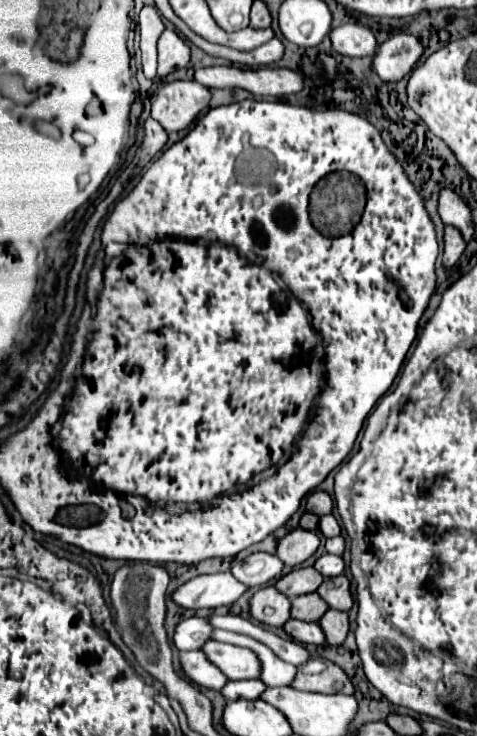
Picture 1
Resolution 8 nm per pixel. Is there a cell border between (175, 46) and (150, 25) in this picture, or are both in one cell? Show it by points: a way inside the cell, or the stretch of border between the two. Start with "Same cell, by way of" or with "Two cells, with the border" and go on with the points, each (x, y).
Two cells, with the border (158, 80), (157, 43), (160, 39), (160, 36), (162, 35), (162, 32), (165, 29)

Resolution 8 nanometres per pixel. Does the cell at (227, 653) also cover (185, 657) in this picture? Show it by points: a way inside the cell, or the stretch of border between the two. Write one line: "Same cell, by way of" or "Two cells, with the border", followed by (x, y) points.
Two cells, with the border (203, 651), (204, 654), (206, 654), (206, 656), (208, 657), (208, 660), (210, 660), (210, 662), (213, 662), (229, 678), (229, 681)

